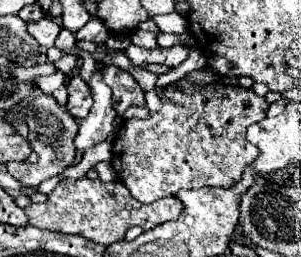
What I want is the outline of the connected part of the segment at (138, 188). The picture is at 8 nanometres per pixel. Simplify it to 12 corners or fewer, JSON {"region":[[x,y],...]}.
{"region":[[212,69],[216,93],[166,87],[150,119],[126,119],[112,167],[144,205],[232,187],[260,155],[252,89]]}

